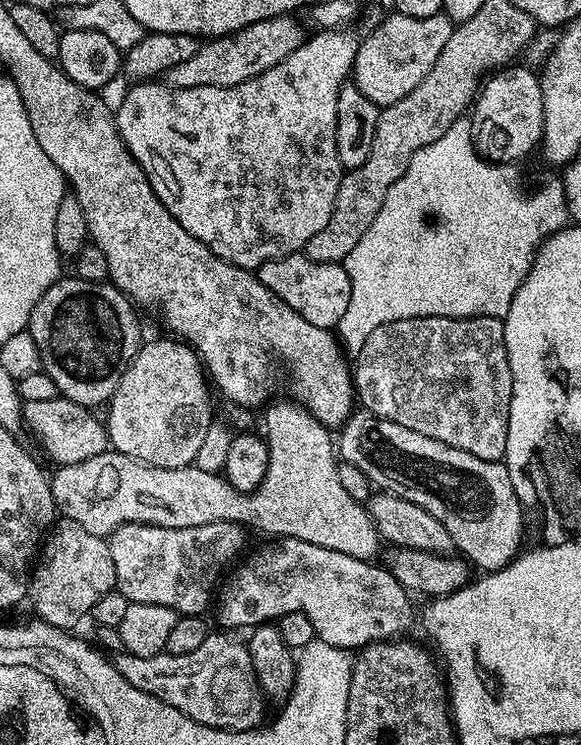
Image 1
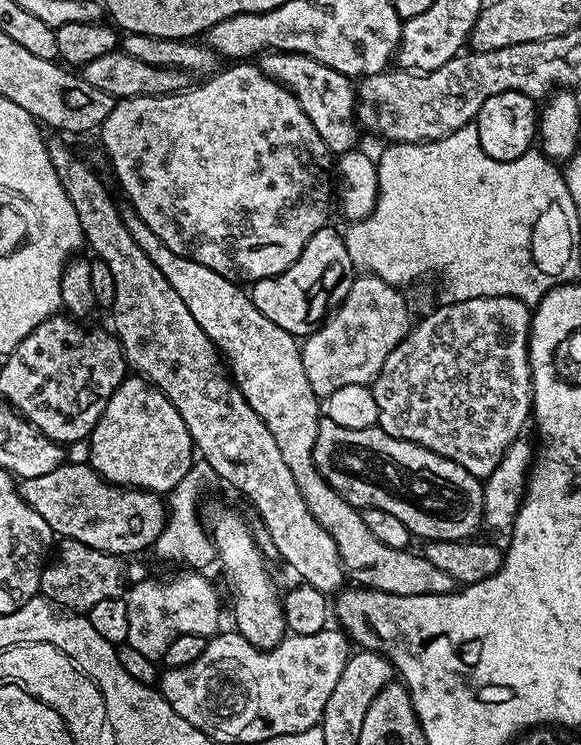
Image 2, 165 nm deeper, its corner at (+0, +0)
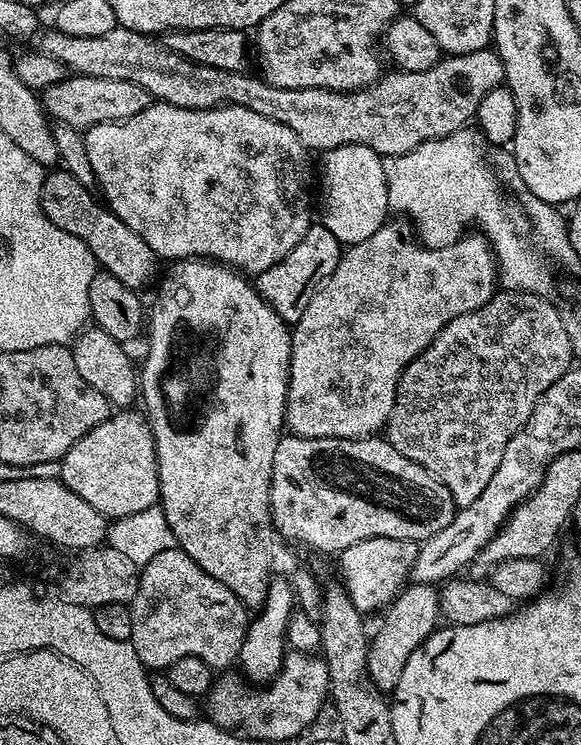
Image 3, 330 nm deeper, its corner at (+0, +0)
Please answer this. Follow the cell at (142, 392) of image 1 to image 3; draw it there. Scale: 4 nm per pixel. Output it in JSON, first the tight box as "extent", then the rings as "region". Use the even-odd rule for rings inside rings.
{"extent":[58,410,160,518],"region":[[[116,410],[90,430],[58,462],[58,479],[78,498],[109,518],[119,518],[154,507],[160,498],[154,434],[147,415],[137,410]]]}

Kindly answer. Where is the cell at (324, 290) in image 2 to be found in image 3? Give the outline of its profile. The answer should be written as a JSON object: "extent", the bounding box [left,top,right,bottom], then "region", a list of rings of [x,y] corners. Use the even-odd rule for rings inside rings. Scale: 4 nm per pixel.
{"extent":[255,222,341,326],"region":[[[314,222],[308,227],[306,234],[302,234],[302,242],[298,242],[298,246],[294,246],[294,250],[290,250],[290,254],[286,254],[282,262],[270,266],[270,270],[255,277],[256,293],[285,324],[295,326],[302,314],[306,314],[306,306],[310,306],[310,298],[316,293],[317,288],[331,274],[334,266],[338,266],[341,251],[340,240],[334,238],[334,234],[330,234],[330,230],[326,230],[324,224]]]}

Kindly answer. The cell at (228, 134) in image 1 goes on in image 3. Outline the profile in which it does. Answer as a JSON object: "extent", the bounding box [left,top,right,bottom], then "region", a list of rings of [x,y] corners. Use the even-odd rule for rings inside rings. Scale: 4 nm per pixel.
{"extent":[84,102,314,278],"region":[[[152,102],[146,110],[142,110],[142,114],[134,114],[134,118],[106,122],[87,129],[84,141],[86,154],[90,157],[90,167],[94,170],[96,188],[104,191],[103,203],[165,261],[193,258],[214,260],[239,270],[245,277],[255,278],[261,272],[270,270],[270,266],[282,262],[282,258],[286,258],[286,254],[290,254],[290,250],[294,250],[294,246],[302,242],[302,234],[306,234],[308,227],[314,223],[314,164],[312,168],[308,161],[310,149],[300,141],[298,134],[294,134],[294,130],[290,130],[290,126],[274,122],[266,118],[266,114],[246,110],[246,106],[221,104],[219,108],[190,110],[173,104]]]}

